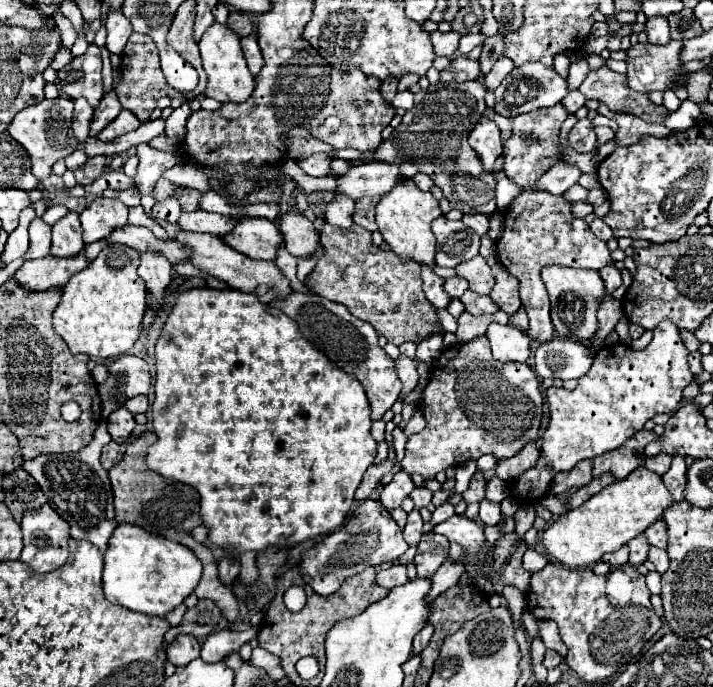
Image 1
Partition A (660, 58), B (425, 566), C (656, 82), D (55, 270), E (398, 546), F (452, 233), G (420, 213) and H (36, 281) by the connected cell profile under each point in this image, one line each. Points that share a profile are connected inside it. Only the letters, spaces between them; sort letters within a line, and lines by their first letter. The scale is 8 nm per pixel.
A C
B
D H
E
F
G

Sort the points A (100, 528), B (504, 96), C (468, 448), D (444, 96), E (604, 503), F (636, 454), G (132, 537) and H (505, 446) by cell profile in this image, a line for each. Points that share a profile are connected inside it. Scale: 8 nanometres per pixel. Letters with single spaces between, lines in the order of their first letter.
A
B
C H
D
E
F
G

